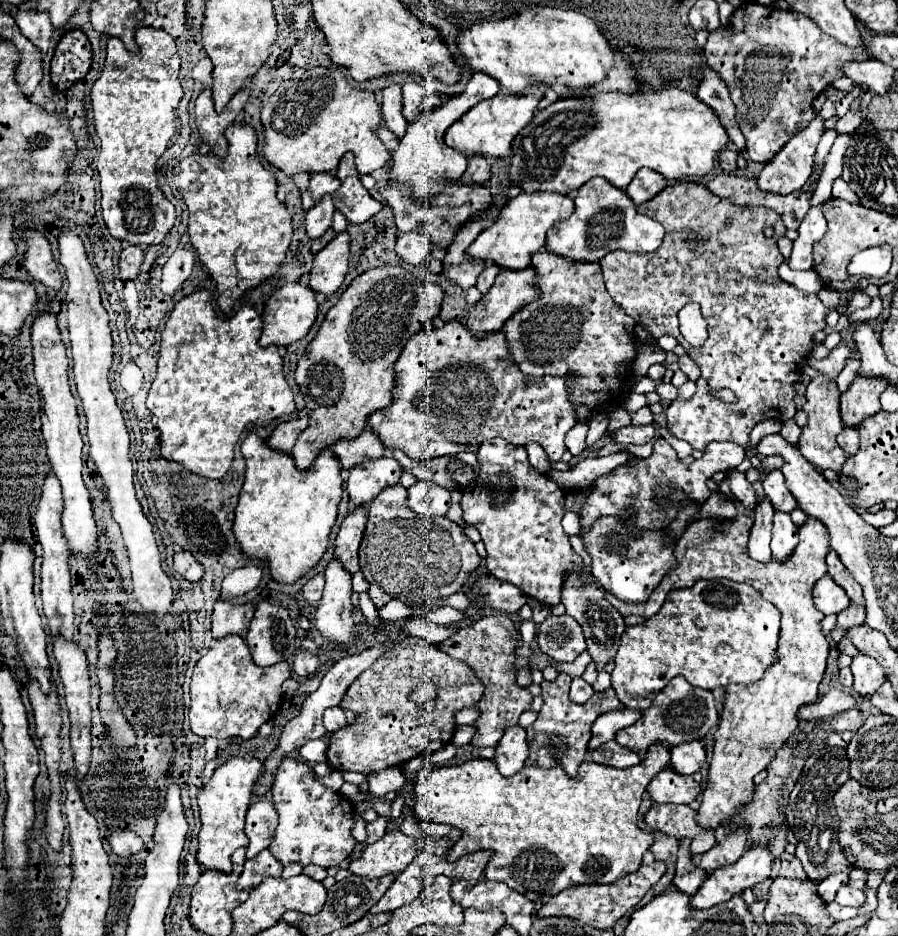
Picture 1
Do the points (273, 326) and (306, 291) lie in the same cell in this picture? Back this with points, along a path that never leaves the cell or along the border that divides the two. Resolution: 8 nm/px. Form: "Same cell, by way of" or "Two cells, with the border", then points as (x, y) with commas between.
Same cell, by way of (296, 311)

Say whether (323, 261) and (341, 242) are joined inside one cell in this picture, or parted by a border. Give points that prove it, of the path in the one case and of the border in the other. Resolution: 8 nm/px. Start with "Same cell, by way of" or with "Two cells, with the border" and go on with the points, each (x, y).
Same cell, by way of (332, 253)

